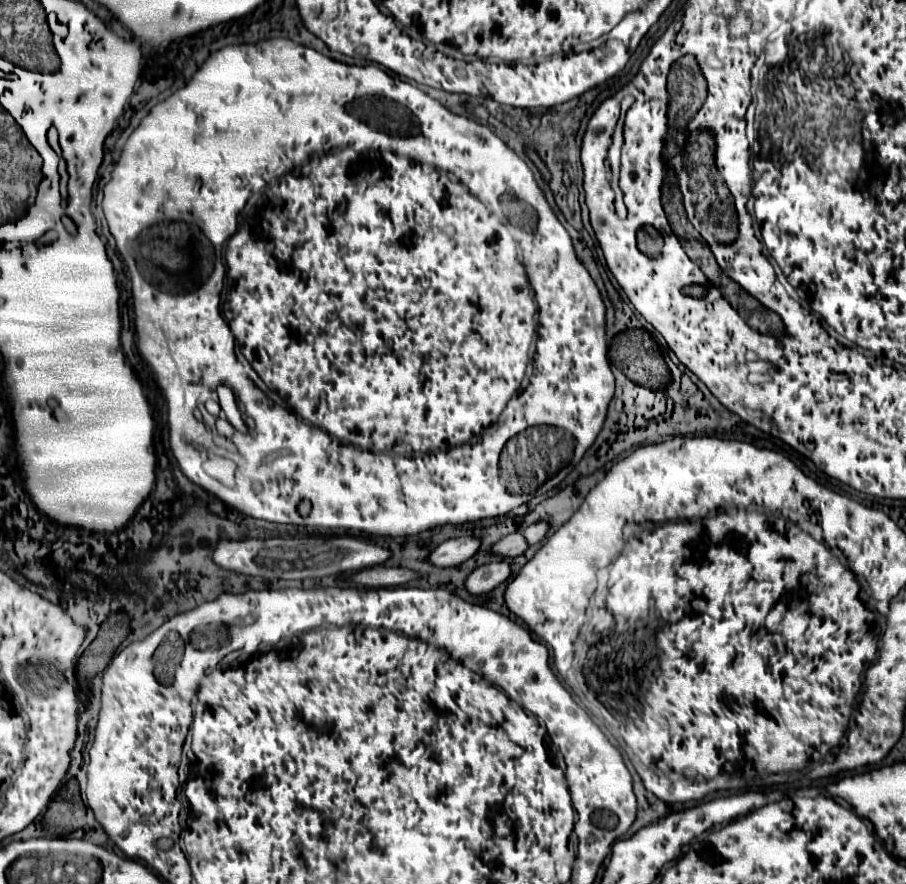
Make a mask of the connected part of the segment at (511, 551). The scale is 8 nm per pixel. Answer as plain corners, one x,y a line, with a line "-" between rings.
510,533
510,535
506,535
506,537
502,537
498,543
494,543
492,547
490,547
490,555
492,557
502,557
502,559
510,559
510,557
518,557
518,555
522,555
524,551
528,549
528,545
526,545
526,539
522,537
522,533

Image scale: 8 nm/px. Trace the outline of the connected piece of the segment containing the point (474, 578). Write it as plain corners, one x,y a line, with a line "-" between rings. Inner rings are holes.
492,561
476,567
464,581
464,587
470,595
484,595
502,581
506,581
508,577
510,577
510,565
506,561

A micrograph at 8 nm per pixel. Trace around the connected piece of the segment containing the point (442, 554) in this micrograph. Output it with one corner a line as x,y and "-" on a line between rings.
458,537
440,543
430,555
428,563
436,567
458,567
460,563
468,561
480,549
480,541
476,537

